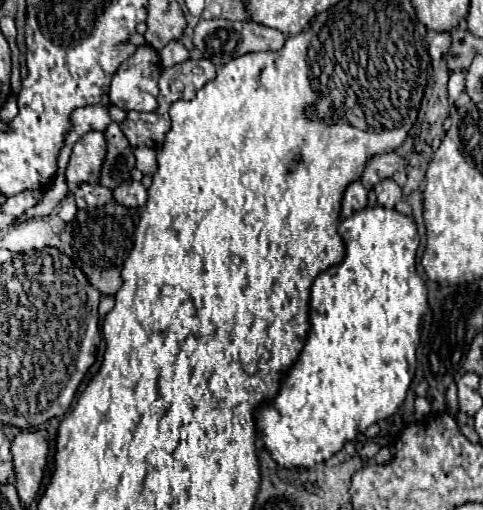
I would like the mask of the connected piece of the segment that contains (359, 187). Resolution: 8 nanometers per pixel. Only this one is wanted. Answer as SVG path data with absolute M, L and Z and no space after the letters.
M352 181L352 183L346 187L344 197L342 197L342 215L344 215L344 217L350 217L352 213L362 211L362 209L366 207L366 203L368 203L366 195L368 195L366 187L364 187L360 181Z

